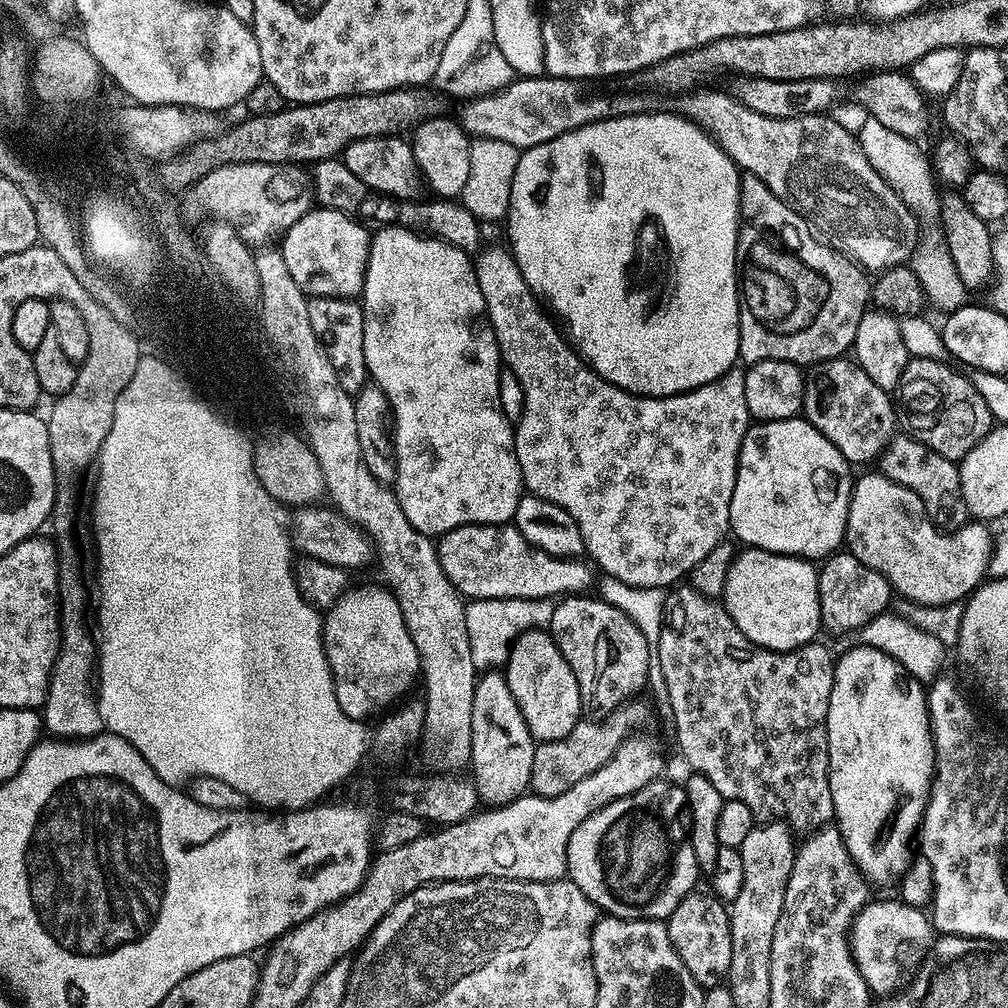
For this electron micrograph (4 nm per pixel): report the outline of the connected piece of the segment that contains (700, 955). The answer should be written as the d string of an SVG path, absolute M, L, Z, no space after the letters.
M693 890L689 892L682 902L667 918L670 942L682 958L686 970L698 982L700 987L707 990L721 987L728 979L730 970L730 922L728 921L728 908L725 901L713 896L711 891Z

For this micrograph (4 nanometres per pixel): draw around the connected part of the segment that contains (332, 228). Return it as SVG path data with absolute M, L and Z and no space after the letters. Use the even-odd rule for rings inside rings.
M313 207L282 238L279 252L286 258L286 267L304 295L343 296L356 298L364 291L364 279L368 269L370 232L355 215L338 208Z

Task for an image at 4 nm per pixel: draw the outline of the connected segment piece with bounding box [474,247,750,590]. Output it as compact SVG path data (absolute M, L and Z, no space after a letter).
M507 247L488 248L474 263L503 367L522 382L524 409L515 421L514 435L525 489L562 506L578 522L585 553L596 559L595 567L603 575L639 588L671 589L729 535L730 498L734 498L742 438L750 427L745 369L733 366L714 382L677 396L635 396L606 382L584 363L526 286Z

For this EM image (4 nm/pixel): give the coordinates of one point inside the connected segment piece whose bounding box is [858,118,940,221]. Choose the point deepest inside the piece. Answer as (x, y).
(900, 162)

